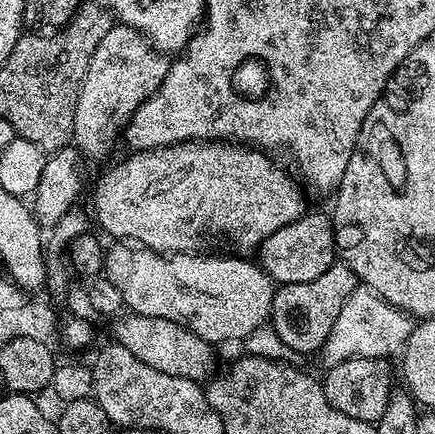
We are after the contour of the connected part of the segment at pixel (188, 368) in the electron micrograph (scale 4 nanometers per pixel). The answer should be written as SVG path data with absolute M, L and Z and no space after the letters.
M123 314L115 322L114 343L125 346L131 354L137 354L145 366L153 366L153 370L161 370L161 374L173 374L177 378L203 382L216 371L216 349L185 326L169 322L169 318Z

